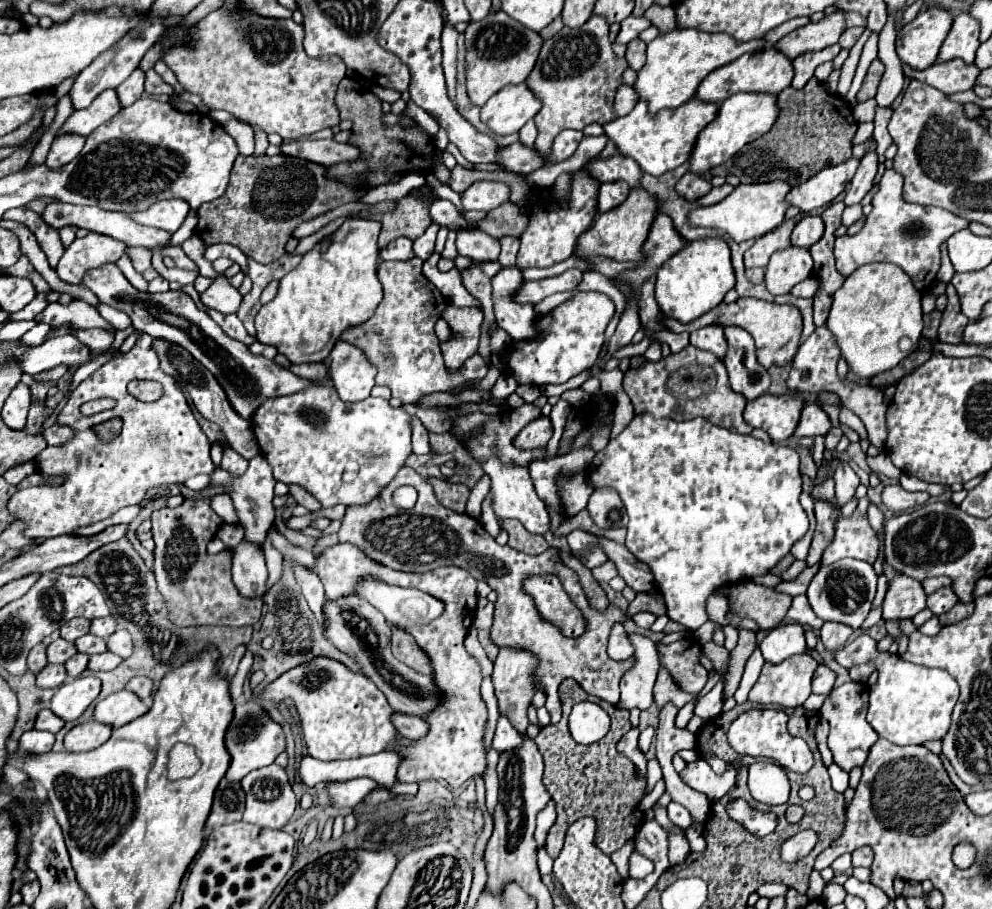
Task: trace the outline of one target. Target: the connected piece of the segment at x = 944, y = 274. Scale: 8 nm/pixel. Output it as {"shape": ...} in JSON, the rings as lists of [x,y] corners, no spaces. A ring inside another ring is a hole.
{"shape":[[[944,242],[941,245],[941,265],[937,274],[937,280],[944,283],[949,283],[954,274],[955,271],[947,252],[947,244]]]}

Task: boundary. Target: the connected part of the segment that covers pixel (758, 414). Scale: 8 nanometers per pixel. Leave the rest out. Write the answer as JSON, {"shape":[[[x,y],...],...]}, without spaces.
{"shape":[[[786,393],[786,395],[762,395],[756,401],[750,401],[744,411],[744,419],[758,429],[764,429],[774,443],[788,439],[798,421],[804,407],[802,395]]]}

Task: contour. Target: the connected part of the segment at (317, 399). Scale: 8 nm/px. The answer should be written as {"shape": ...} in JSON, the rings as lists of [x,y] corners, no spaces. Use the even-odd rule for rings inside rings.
{"shape":[[[312,385],[300,393],[266,401],[250,419],[260,453],[272,467],[274,479],[286,485],[300,485],[324,507],[334,505],[366,505],[396,477],[412,455],[412,425],[410,415],[390,407],[382,397],[368,397],[360,403],[340,401],[334,385]]]}

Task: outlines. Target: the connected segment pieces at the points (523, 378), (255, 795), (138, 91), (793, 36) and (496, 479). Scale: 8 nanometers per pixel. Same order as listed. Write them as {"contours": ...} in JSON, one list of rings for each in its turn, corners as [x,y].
{"contours":[[[[578,293],[574,299],[558,305],[554,311],[540,319],[544,327],[544,339],[534,343],[514,341],[508,347],[508,371],[518,379],[520,385],[546,385],[566,383],[570,377],[586,371],[596,363],[602,345],[604,331],[614,315],[614,303],[604,293]]],[[[276,763],[250,771],[242,779],[242,789],[246,791],[246,811],[244,811],[246,823],[254,823],[258,827],[268,827],[268,829],[282,829],[296,809],[296,797],[288,783],[288,775]]],[[[136,69],[122,85],[116,87],[116,93],[118,93],[118,99],[120,99],[122,107],[128,107],[136,99],[140,99],[142,93],[144,93],[144,71]]],[[[834,11],[832,15],[826,15],[818,23],[808,23],[804,27],[792,31],[790,35],[786,35],[784,39],[780,39],[776,43],[776,49],[786,53],[790,59],[796,59],[802,53],[820,51],[828,45],[838,43],[840,33],[844,33],[844,29],[846,29],[844,13]]],[[[496,455],[488,457],[480,463],[484,473],[492,479],[492,495],[494,495],[494,513],[502,519],[518,519],[530,533],[542,535],[548,531],[548,511],[542,503],[542,499],[536,495],[528,467],[520,469],[520,465],[504,465]]]]}

